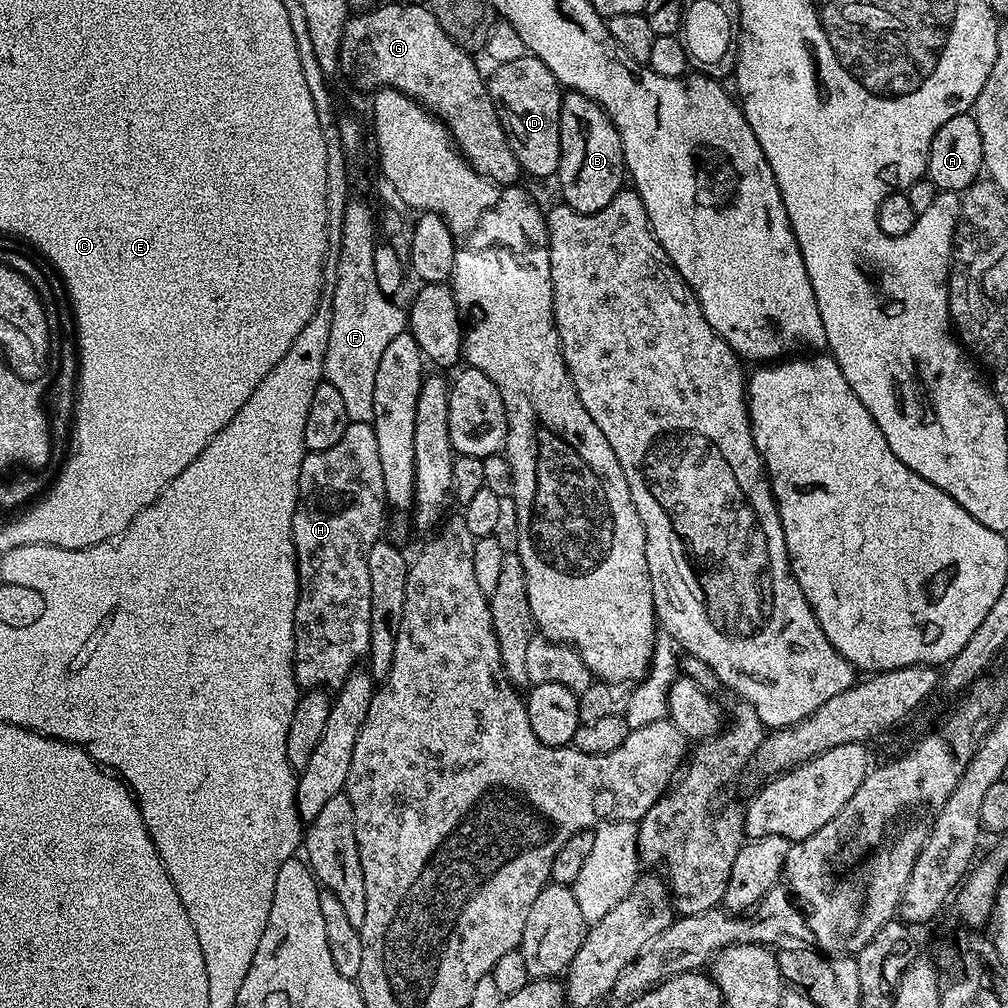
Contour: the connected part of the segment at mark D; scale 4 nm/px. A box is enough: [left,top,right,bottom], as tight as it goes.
[486,54,562,177]

